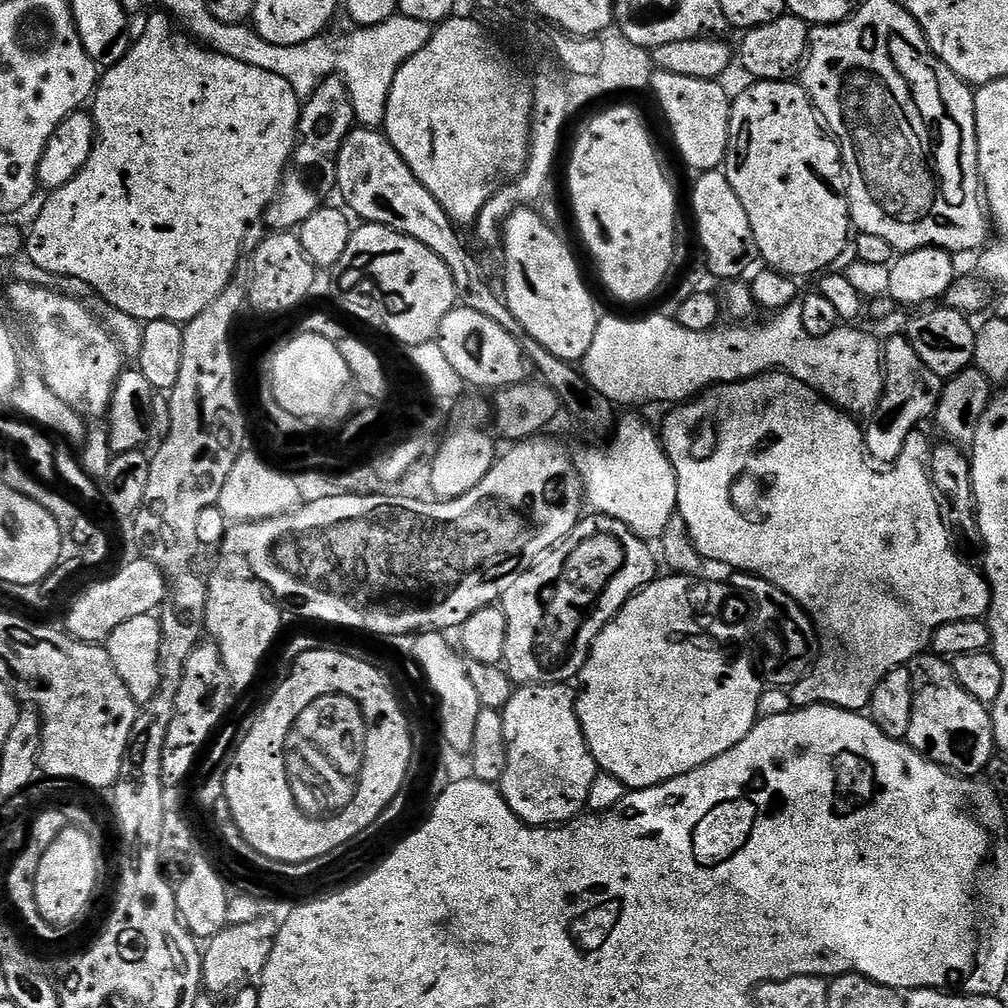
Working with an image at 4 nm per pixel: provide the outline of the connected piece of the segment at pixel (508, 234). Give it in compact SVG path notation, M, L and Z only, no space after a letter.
M531 207L519 208L517 212L511 212L504 224L504 235L502 237L502 249L504 248L504 292L502 288L502 296L514 314L514 318L518 318L518 322L524 327L524 331L529 332L542 346L546 346L546 350L550 350L550 354L554 354L559 360L579 362L584 359L586 350L590 350L590 342L594 342L598 311L596 312L595 298L588 293L588 288L584 285L584 276L580 273L580 264L576 261L575 254L564 245L564 241L566 241L565 237L550 230L546 223L542 222L538 212Z

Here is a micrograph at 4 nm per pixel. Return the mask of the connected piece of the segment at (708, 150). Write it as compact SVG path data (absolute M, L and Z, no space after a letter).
M659 70L652 73L650 92L656 95L656 104L672 131L676 152L684 159L685 166L693 168L693 173L696 174L717 171L728 153L732 100L730 92L728 96L722 85L715 80L686 78L682 74Z

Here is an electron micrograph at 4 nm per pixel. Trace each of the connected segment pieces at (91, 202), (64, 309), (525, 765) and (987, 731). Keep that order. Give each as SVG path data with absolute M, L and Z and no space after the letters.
M156 10L149 16L152 17L145 22L144 33L137 40L135 37L122 62L99 77L90 104L90 115L96 123L96 143L92 145L90 158L73 180L55 189L49 195L52 197L41 206L32 229L26 232L26 256L28 252L30 263L50 274L82 278L82 282L86 282L86 286L90 286L97 296L101 296L110 306L122 310L122 314L130 314L135 320L169 320L184 326L226 290L242 257L240 247L246 230L263 216L276 199L284 169L289 167L292 153L296 151L302 100L294 94L286 78L278 78L278 74L270 74L270 70L258 70L258 66L246 66L246 62L238 62L238 58L226 58L207 46L201 46L183 31L176 32L177 25L167 12Z
M12 282L8 288L8 304L22 319L28 320L28 332L32 335L32 348L36 351L37 358L40 359L38 372L43 376L45 385L80 416L107 417L116 383L121 372L126 368L124 364L126 356L118 341L108 331L104 321L82 302L33 284Z
M567 683L525 684L513 691L502 710L506 730L506 774L498 785L504 800L524 823L533 826L567 824L585 811L590 786L597 774L596 759L590 754L576 713L576 692Z
M921 654L912 661L910 671L912 673L912 709L910 710L910 730L906 737L907 744L930 762L956 773L957 776L979 777L988 765L993 763L992 752L997 751L989 705L978 702L974 694L970 694L960 685L951 663L945 657Z

